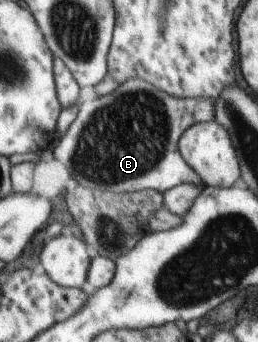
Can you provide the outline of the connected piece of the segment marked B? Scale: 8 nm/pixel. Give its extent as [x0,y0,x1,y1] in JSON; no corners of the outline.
[52,79,215,193]

